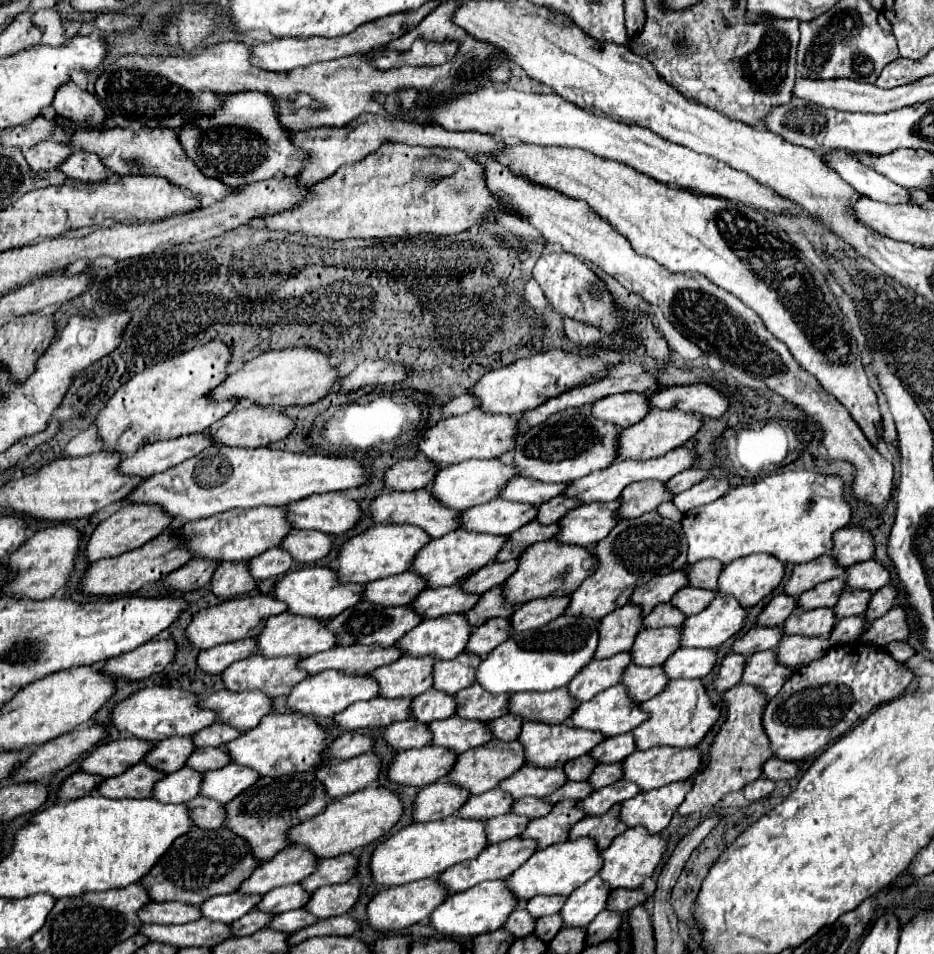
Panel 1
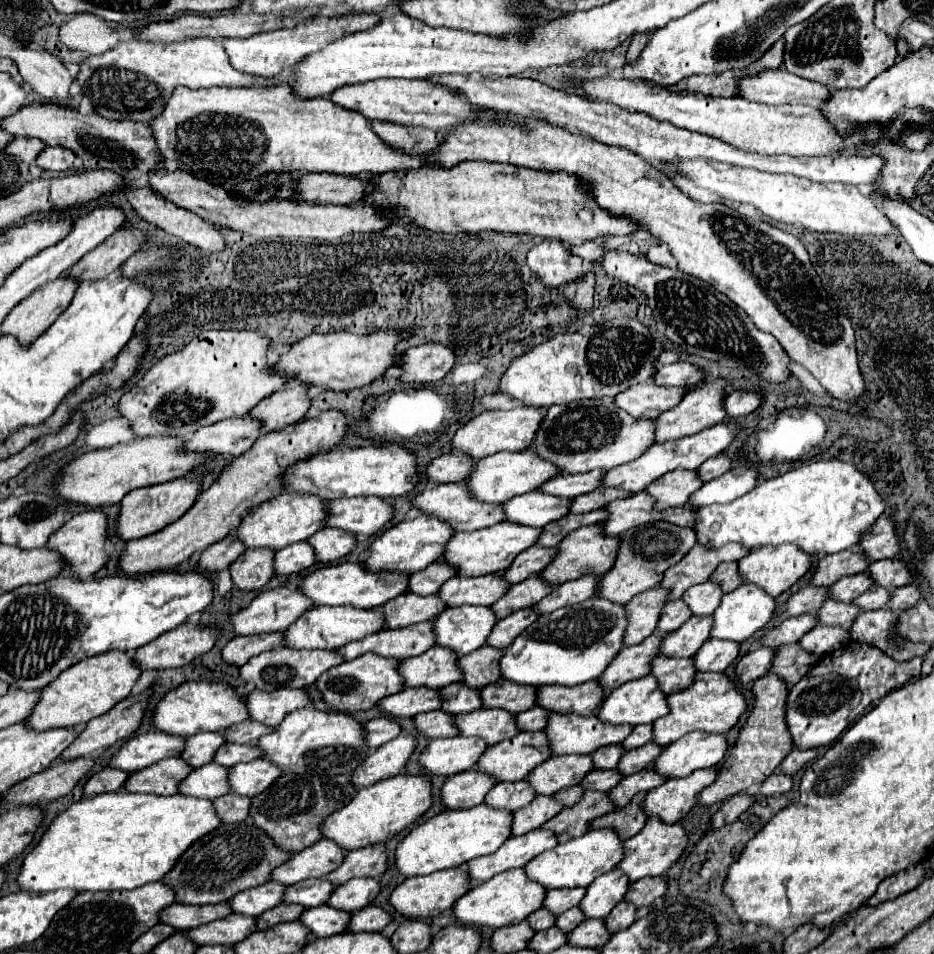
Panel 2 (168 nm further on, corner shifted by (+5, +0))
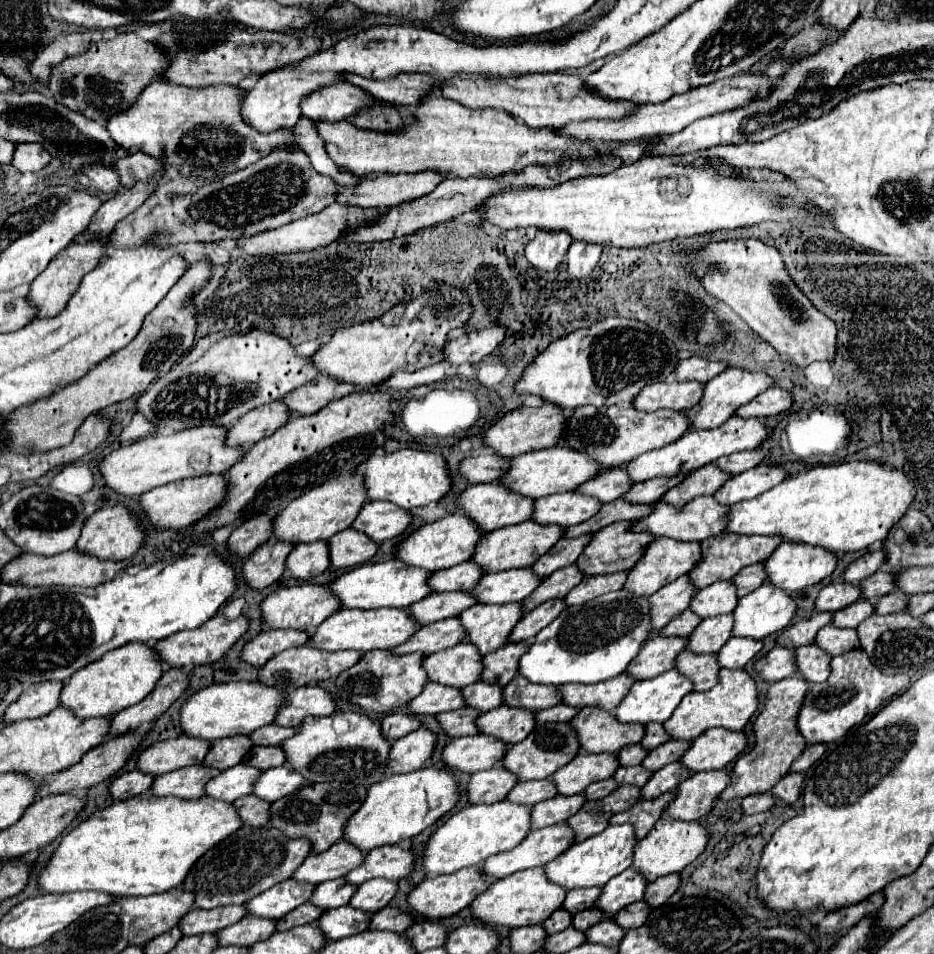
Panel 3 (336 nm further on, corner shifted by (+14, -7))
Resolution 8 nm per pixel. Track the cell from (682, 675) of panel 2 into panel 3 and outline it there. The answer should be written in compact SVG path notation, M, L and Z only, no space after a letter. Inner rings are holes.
M682 651L676 657L674 669L692 683L692 691L708 691L714 687L718 675L714 655L694 655L690 651Z

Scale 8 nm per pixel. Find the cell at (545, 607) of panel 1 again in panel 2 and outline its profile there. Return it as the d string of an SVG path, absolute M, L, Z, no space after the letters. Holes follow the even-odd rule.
M583 576L575 582L563 582L557 584L551 592L551 596L547 596L545 600L541 600L539 604L535 604L535 610L541 614L551 614L553 610L559 610L563 606L571 606L577 602L583 602L591 596L595 596L595 588L599 586L599 578L597 576Z

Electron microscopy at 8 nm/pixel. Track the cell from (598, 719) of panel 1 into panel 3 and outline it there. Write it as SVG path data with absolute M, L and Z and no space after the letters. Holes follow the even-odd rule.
M670 669L654 679L646 679L646 681L636 681L628 695L620 701L620 705L616 707L616 713L614 717L620 721L620 723L638 723L638 725L646 725L646 723L664 723L672 713L674 709L678 707L680 699L692 691L692 685L686 677L678 675L676 669Z

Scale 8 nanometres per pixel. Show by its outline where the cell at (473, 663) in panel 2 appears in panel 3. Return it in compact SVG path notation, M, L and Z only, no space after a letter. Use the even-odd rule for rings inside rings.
M508 643L506 647L482 655L480 681L504 687L516 675L518 655L522 655L526 647L528 647L526 643Z

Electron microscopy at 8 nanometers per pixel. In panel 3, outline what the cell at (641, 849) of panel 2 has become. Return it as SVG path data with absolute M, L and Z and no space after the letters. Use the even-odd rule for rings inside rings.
M662 815L658 823L652 827L652 831L634 845L632 867L636 867L644 875L644 879L650 883L662 875L680 873L704 851L706 843L708 843L708 831L700 823L676 821L676 819L670 819L668 815Z

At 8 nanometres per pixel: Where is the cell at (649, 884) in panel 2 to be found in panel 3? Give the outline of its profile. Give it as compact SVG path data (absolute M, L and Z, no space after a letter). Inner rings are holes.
M664 875L664 877L658 877L656 881L648 883L646 891L644 891L644 901L650 905L650 907L660 907L662 903L666 903L678 889L678 883L680 883L680 875Z

